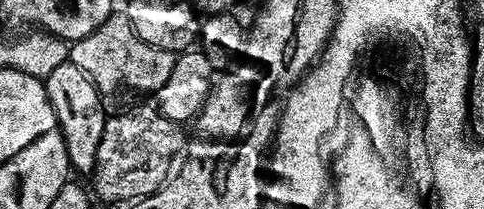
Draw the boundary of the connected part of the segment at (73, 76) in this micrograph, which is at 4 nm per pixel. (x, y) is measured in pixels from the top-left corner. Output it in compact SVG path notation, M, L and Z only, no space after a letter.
M69 60L64 61L51 75L44 77L45 90L49 96L51 107L55 111L57 128L63 135L63 143L67 147L69 164L85 175L92 174L95 167L95 155L99 151L99 139L103 139L103 127L107 116L103 98L97 93L97 88Z

